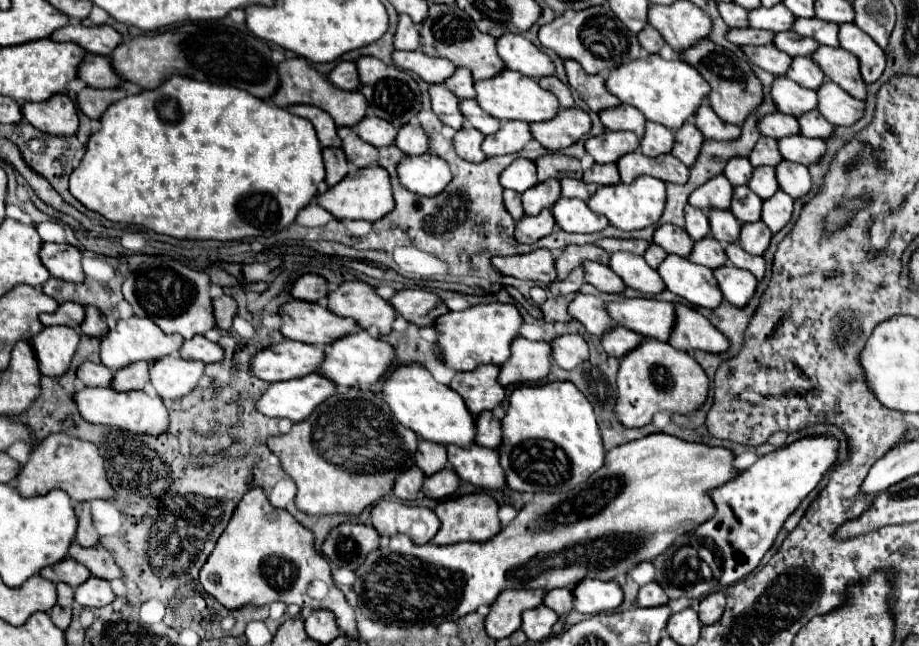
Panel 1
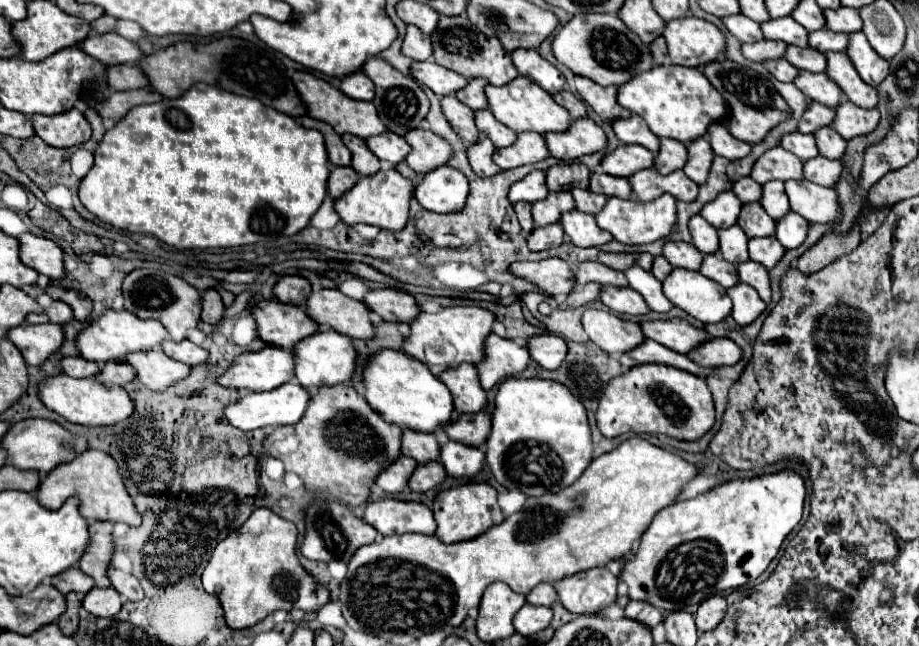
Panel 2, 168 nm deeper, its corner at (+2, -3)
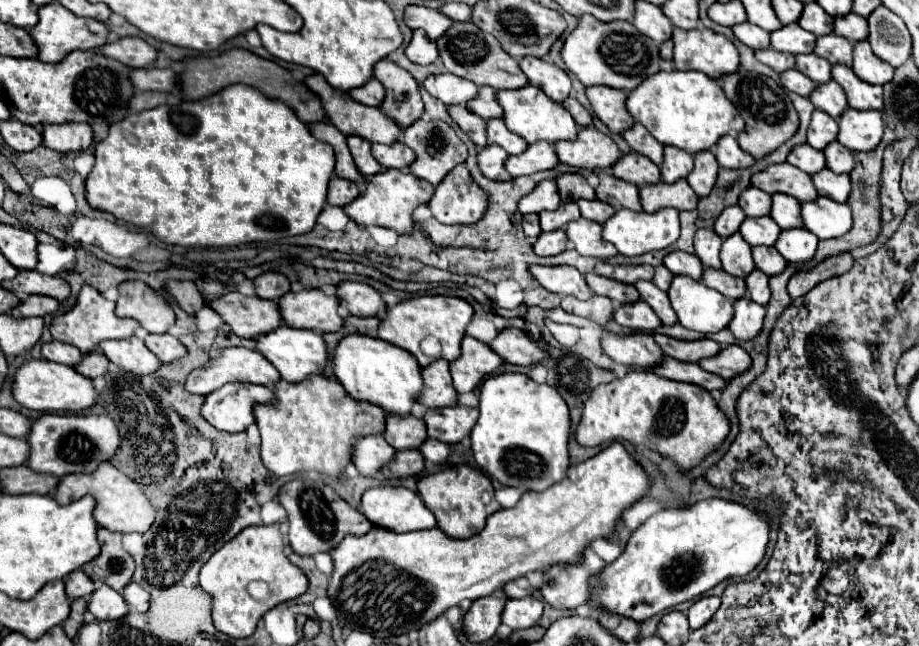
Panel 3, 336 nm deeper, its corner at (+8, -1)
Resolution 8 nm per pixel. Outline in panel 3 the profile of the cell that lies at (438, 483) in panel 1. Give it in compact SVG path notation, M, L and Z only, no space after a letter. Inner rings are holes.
M397 450L393 460L381 470L387 478L405 478L405 476L419 476L423 472L423 456L419 450Z

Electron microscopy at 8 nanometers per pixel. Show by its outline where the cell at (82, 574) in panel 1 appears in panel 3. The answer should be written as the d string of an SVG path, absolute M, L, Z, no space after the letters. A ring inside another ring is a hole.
M75 570L73 574L69 574L65 578L65 590L67 590L67 598L69 600L89 596L89 594L93 594L95 588L97 588L95 582L83 570Z

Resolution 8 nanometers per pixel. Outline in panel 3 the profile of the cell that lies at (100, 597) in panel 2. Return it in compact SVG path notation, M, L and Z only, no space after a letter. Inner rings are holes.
M103 584L99 590L95 590L91 594L89 612L97 620L121 620L129 614L129 604L125 602L125 598L119 592L115 592L113 588Z

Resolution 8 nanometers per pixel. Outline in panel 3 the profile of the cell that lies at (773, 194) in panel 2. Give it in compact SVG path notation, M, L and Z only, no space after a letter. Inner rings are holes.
M773 194L771 198L773 198L771 218L781 226L781 230L803 228L799 202L795 198L789 198L787 194Z

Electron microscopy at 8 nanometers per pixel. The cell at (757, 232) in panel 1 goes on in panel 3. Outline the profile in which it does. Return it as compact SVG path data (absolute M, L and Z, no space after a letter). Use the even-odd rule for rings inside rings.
M757 246L757 248L753 248L753 260L755 260L755 266L761 272L765 272L767 276L781 274L789 264L789 262L785 262L785 258L781 258L781 254L773 246Z

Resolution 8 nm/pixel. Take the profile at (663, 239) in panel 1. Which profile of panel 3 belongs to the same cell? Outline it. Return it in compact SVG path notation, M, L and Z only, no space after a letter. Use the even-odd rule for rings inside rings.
M671 252L665 256L665 266L677 276L677 274L683 274L683 276L689 276L689 278L695 278L695 280L701 280L701 274L703 274L703 264L697 256L693 254L687 254L687 252Z

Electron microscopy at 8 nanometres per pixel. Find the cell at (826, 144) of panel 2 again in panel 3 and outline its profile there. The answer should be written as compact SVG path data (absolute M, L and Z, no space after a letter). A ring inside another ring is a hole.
M831 142L825 148L825 158L827 158L827 166L835 172L835 174L849 174L855 166L855 156L851 156L851 150L845 150L845 146L841 146L839 142Z

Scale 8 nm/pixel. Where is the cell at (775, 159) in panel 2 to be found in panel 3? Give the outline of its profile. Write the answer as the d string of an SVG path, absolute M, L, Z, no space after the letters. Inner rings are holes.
M773 164L767 170L755 174L751 178L753 186L767 194L789 194L799 202L813 202L817 198L817 190L811 182L811 176L803 170L797 170L791 164Z

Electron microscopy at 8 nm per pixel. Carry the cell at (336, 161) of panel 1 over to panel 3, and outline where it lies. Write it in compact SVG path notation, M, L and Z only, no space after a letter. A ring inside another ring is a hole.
M333 178L329 182L329 192L327 192L327 202L331 206L347 206L349 202L353 202L359 196L359 188L343 178Z

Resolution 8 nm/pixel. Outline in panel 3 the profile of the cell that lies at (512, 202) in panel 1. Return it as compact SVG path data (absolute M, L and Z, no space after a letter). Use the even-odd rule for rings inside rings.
M527 214L523 216L523 230L525 230L525 236L527 240L533 244L537 242L539 234L541 234L541 226L539 226L539 216L537 214Z

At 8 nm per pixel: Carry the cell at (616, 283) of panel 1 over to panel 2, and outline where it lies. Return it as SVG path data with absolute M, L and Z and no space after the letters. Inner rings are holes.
M603 286L599 298L605 306L609 306L611 310L621 312L621 314L645 314L649 310L649 306L643 302L643 298L629 286L627 288Z

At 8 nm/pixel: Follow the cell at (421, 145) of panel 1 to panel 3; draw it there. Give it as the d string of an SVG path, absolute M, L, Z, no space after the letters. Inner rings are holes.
M419 118L415 124L411 124L405 132L405 144L417 154L417 160L411 166L413 176L423 178L437 186L445 174L449 174L457 164L467 160L467 146L459 140L455 130L443 122L443 120L429 120L429 118Z

